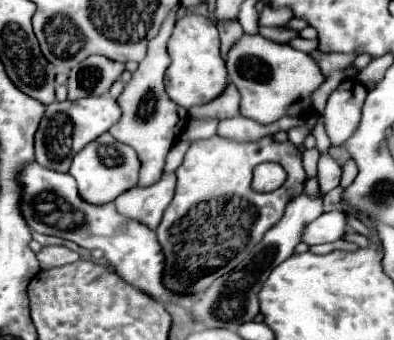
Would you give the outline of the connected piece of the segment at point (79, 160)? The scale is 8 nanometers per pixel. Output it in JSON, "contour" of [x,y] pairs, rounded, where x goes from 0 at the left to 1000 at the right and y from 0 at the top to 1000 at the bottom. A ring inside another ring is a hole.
{"contour":[[[264,388],[188,459],[178,512],[198,535],[198,565],[213,588],[223,588],[228,600],[269,600],[350,541],[350,494],[355,476],[345,465],[345,447],[330,429],[305,424],[274,388]]]}

